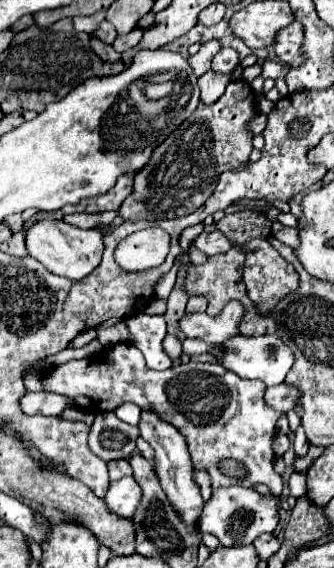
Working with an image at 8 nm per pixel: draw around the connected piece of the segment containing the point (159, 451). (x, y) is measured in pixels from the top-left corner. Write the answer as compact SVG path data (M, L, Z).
M147 408L141 410L139 430L141 430L141 436L153 448L153 468L155 468L155 472L159 476L161 488L165 490L173 510L177 512L177 516L181 518L181 522L185 526L195 526L199 516L201 516L201 510L203 510L203 496L201 496L199 484L195 482L195 466L193 466L191 454L187 450L185 436L173 424L165 422L153 410L147 410Z

